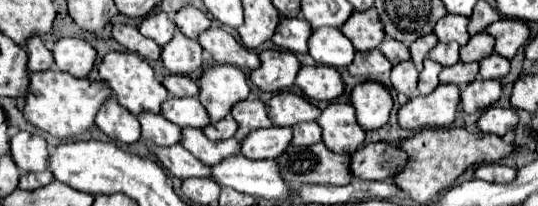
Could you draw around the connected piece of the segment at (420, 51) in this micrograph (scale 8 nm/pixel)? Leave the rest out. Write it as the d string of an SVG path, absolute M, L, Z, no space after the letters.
M432 33L432 35L426 35L426 37L420 37L418 41L414 41L414 45L410 47L410 51L412 51L412 61L414 61L414 65L416 65L416 69L418 71L422 71L422 61L424 61L424 57L428 55L428 51L430 49L434 49L438 45L438 37Z

